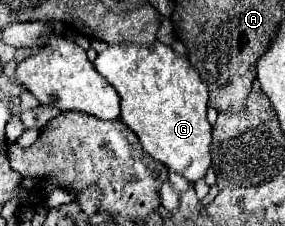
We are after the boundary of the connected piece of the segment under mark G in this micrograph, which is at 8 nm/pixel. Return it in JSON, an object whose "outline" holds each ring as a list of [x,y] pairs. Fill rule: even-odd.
{"outline":[[[154,42],[150,46],[136,44],[112,44],[104,52],[100,52],[94,60],[96,70],[116,88],[120,96],[120,120],[136,132],[142,150],[162,162],[168,170],[182,174],[190,182],[196,182],[206,176],[210,168],[210,142],[212,142],[212,126],[206,120],[206,104],[208,90],[200,80],[198,72],[186,62],[184,56],[176,56],[170,46],[162,42]]]}

